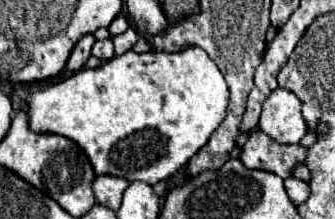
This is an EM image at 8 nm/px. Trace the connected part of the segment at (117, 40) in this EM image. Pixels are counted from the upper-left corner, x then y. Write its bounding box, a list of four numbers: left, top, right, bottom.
[112,27,140,55]

